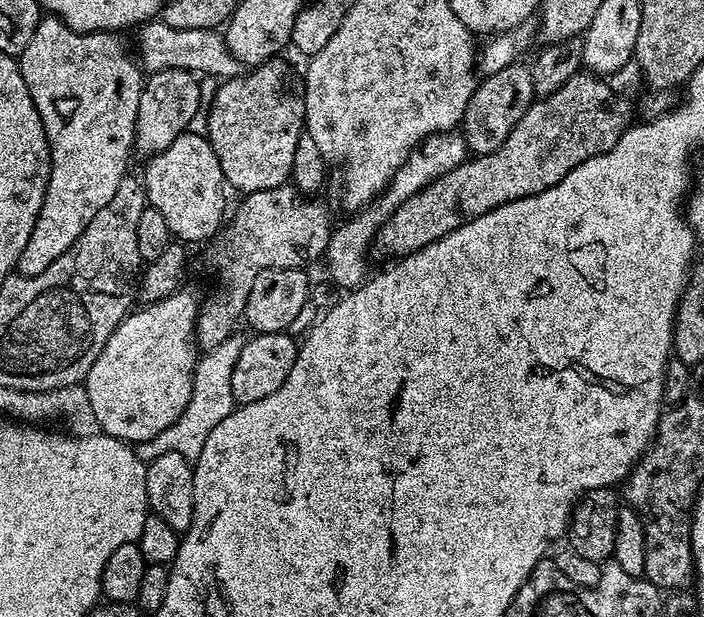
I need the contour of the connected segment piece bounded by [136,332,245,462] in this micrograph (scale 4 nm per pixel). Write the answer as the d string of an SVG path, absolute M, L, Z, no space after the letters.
M238 332L232 333L225 341L209 349L197 361L196 369L193 372L191 398L186 410L161 434L137 443L136 449L140 460L147 462L170 452L182 454L183 457L191 460L200 456L211 430L214 430L223 418L228 417L236 406L230 378L233 376L233 366L244 346L245 337L240 335L241 333Z

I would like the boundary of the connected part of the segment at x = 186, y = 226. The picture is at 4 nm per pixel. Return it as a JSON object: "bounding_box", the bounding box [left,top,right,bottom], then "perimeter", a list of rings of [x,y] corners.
{"bounding_box":[142,131,226,246],"perimeter":[[[191,131],[184,132],[178,138],[174,138],[174,142],[170,142],[170,146],[166,146],[166,150],[157,152],[155,156],[151,157],[151,159],[147,161],[147,164],[148,169],[146,169],[145,172],[142,172],[142,179],[144,182],[144,195],[146,197],[147,203],[154,210],[158,210],[159,213],[162,214],[163,218],[166,218],[166,224],[169,226],[171,235],[175,237],[177,241],[183,242],[188,246],[193,246],[192,244],[198,243],[199,240],[210,239],[211,236],[219,230],[220,223],[222,223],[222,228],[222,225],[226,220],[226,212],[224,216],[224,192],[226,193],[226,181],[224,175],[222,174],[222,166],[218,162],[218,154],[214,154],[212,143],[208,140],[207,135],[200,135]]]}

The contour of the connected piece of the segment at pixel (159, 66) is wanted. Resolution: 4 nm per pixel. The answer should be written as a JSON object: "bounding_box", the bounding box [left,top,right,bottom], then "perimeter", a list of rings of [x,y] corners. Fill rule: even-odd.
{"bounding_box":[136,18,242,78],"perimeter":[[[153,18],[147,21],[139,32],[140,37],[136,40],[136,48],[140,51],[138,60],[145,73],[151,74],[158,70],[181,68],[193,74],[217,78],[241,75],[242,65],[230,54],[224,37],[219,31],[178,30],[174,26],[166,26],[163,18]]]}

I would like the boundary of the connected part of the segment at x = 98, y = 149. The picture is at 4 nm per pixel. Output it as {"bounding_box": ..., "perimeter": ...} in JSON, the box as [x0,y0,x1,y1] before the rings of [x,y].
{"bounding_box":[16,14,145,275],"perimeter":[[[48,14],[41,19],[33,40],[18,57],[20,73],[42,118],[52,155],[52,169],[40,217],[34,222],[30,242],[26,242],[26,250],[22,250],[16,263],[19,275],[42,274],[50,262],[62,258],[62,254],[66,254],[66,250],[70,250],[88,229],[94,214],[98,214],[98,210],[102,210],[102,206],[114,198],[114,190],[118,190],[129,171],[128,155],[133,155],[136,143],[138,102],[145,77],[137,61],[124,56],[120,38],[110,32],[76,32],[66,26],[64,20]]]}

